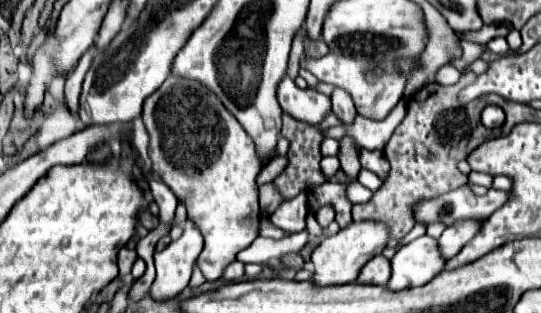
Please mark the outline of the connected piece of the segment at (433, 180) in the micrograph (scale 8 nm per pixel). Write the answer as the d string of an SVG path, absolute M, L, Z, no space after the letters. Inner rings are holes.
M429 83L409 99L405 119L399 123L393 137L384 147L391 171L371 201L353 205L353 221L387 221L391 237L403 239L415 225L411 209L415 203L445 195L467 181L463 173L457 171L457 163L465 159L471 149L487 141L487 129L479 121L479 115L487 105L487 97L479 97L467 105L461 105L457 101L457 93L457 85L443 87L439 83Z

